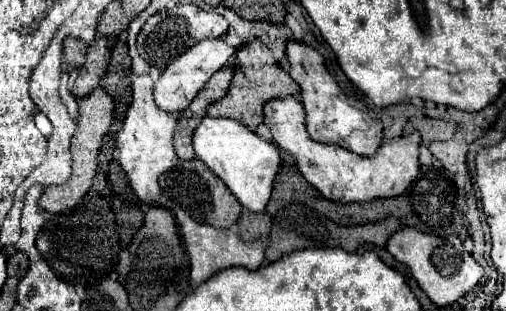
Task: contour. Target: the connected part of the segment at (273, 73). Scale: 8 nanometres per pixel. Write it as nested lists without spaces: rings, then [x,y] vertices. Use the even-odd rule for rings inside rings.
[[[253,39],[251,43],[243,45],[237,51],[235,65],[237,65],[237,73],[233,75],[233,85],[229,87],[229,93],[225,99],[209,105],[209,109],[207,109],[209,117],[235,119],[241,125],[245,125],[247,129],[255,131],[263,123],[263,105],[267,101],[301,93],[299,85],[281,69],[281,65],[273,59],[271,51],[259,39]]]

